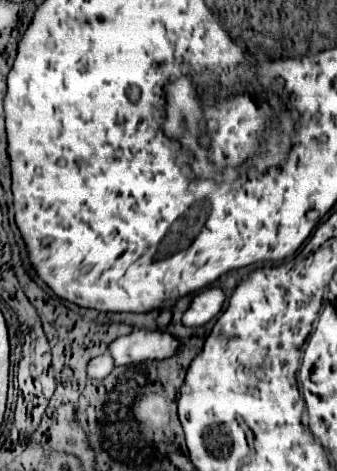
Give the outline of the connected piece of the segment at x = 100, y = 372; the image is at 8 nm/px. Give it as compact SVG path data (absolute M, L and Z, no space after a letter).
M102 354L102 356L96 356L88 362L86 370L88 370L88 378L96 378L96 380L102 380L106 378L114 368L114 362L110 358L110 354Z

